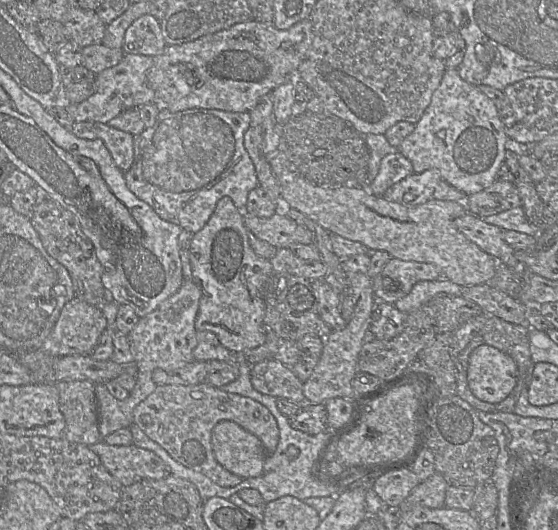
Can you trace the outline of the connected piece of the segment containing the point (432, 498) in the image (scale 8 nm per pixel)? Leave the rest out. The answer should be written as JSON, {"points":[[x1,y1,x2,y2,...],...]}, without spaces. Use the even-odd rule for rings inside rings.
{"points":[[435,472,428,479,420,482,399,508,394,510,398,511,398,514,402,514,421,507,441,509,445,507,447,487,448,483,445,478]]}

